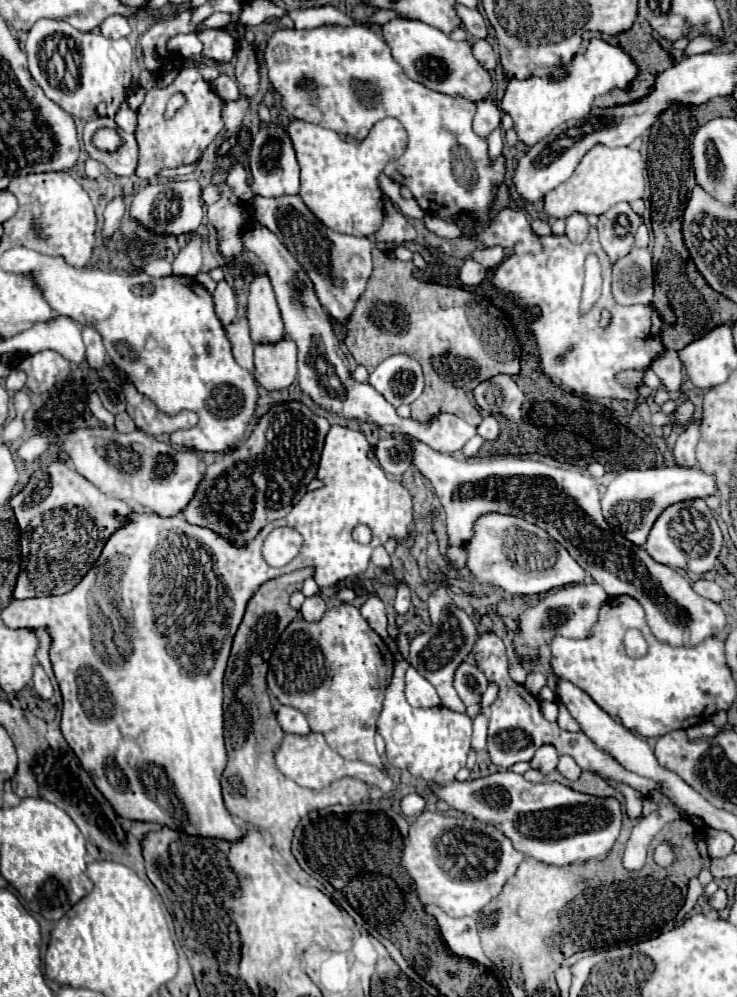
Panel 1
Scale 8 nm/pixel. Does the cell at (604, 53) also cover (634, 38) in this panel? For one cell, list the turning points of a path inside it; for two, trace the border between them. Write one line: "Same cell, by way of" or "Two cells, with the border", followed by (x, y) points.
Two cells, with the border (633, 83), (641, 74), (641, 67), (638, 66), (633, 55), (628, 54), (621, 46), (614, 46), (600, 38)

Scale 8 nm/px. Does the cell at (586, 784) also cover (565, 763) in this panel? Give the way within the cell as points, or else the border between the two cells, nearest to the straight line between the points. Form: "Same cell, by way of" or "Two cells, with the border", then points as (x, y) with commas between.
Two cells, with the border (557, 771), (564, 778), (567, 778), (571, 781), (578, 780), (583, 771)

